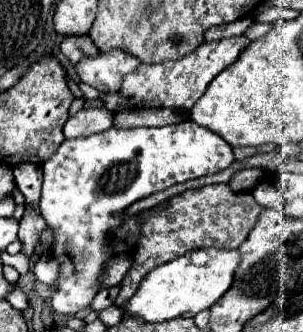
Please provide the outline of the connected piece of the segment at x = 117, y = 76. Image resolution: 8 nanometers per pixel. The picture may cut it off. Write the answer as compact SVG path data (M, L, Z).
M109 51L99 53L97 57L83 59L75 69L83 83L103 91L117 93L121 89L121 81L127 73L139 67L139 59L133 59L129 53Z

